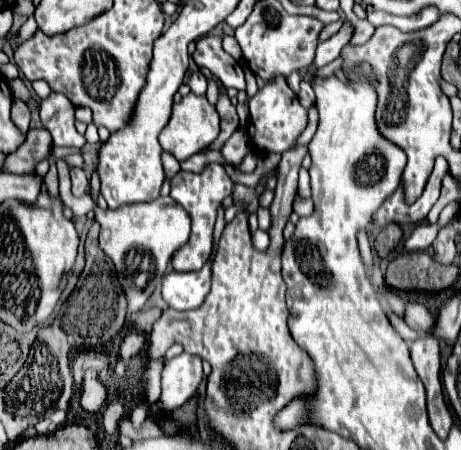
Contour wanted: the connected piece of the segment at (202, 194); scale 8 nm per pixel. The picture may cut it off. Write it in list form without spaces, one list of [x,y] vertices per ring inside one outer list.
[[[212,163],[202,173],[186,173],[186,171],[180,171],[170,181],[170,185],[172,185],[170,197],[176,203],[180,203],[188,211],[188,215],[192,219],[192,235],[190,235],[188,243],[174,253],[172,267],[176,271],[196,271],[196,269],[200,269],[208,261],[208,257],[212,253],[212,229],[214,229],[214,223],[216,223],[216,209],[222,203],[222,199],[232,193],[234,183],[230,181],[228,175],[222,175],[222,165]]]

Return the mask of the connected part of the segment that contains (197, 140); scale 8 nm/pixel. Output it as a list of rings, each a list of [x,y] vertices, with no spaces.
[[[194,93],[186,95],[180,103],[174,105],[172,117],[168,125],[164,127],[164,133],[160,133],[160,145],[164,151],[170,151],[179,162],[186,161],[194,153],[210,147],[220,135],[220,117],[214,105],[206,101],[206,97],[196,97]]]

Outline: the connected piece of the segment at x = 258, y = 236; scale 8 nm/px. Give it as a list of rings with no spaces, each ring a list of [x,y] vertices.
[[[258,229],[258,231],[252,235],[252,243],[254,243],[254,247],[256,247],[258,251],[266,251],[266,249],[270,247],[270,237],[268,237],[266,231]]]

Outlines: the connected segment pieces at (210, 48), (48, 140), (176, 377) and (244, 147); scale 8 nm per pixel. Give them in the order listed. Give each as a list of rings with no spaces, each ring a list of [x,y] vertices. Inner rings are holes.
[[[214,35],[202,37],[196,43],[196,51],[192,57],[198,67],[210,69],[212,75],[216,75],[226,87],[236,87],[236,89],[246,87],[242,67],[222,49],[222,37]]]
[[[30,129],[26,141],[6,157],[4,169],[10,173],[32,173],[52,151],[52,137],[46,129]]]
[[[182,353],[166,361],[162,371],[162,397],[160,405],[164,411],[182,407],[198,389],[204,379],[202,357]]]
[[[238,127],[238,129],[232,133],[232,137],[224,143],[222,155],[224,155],[224,159],[226,159],[228,163],[238,165],[238,163],[244,159],[244,155],[248,153],[248,147],[250,147],[250,141],[248,141],[246,129],[244,129],[244,127]]]

